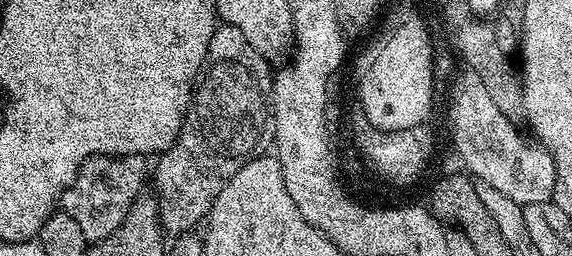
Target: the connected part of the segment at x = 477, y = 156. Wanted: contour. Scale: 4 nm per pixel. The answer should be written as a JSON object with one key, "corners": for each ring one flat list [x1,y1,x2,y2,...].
{"corners":[[469,68,460,71,451,86,451,107,447,114,451,117,451,138,468,166,466,169,482,185,497,188,497,192,514,202,541,204,552,201,556,180,553,156,538,141,526,142,519,135,515,127,518,125,493,104,493,96,489,96,477,72]]}

